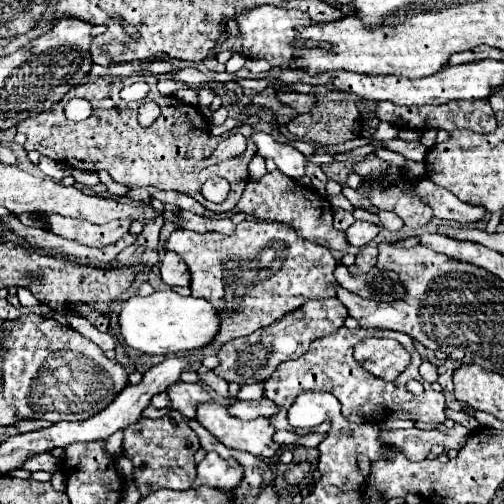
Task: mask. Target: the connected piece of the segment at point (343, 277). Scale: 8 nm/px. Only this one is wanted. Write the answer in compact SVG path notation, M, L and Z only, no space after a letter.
M347 253L342 257L338 268L334 270L334 278L338 280L338 284L342 288L346 288L346 290L350 290L362 298L376 300L376 302L394 302L406 294L404 284L400 282L398 274L392 270L384 270L384 268L374 266L366 274L350 276L346 266L351 266L355 260L354 255Z

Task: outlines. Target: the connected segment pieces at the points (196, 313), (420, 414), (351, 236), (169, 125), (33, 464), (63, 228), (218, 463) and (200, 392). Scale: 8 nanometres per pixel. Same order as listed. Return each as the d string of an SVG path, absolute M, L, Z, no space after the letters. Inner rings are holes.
M158 290L146 298L132 296L120 302L118 324L122 338L130 348L136 348L144 354L170 354L170 352L188 352L204 348L212 342L218 330L218 318L208 300L194 296L180 296L174 290Z
M340 328L336 330L336 334L330 334L330 336L324 336L320 340L314 340L308 348L308 352L302 356L302 358L296 358L296 360L288 360L288 362L282 362L276 372L272 374L272 378L264 380L264 396L274 400L280 410L276 416L270 418L272 426L276 430L290 430L290 432L296 432L300 436L308 434L308 430L296 430L288 424L288 408L292 406L294 402L294 396L300 392L300 390L326 390L330 394L334 394L340 404L342 404L342 416L348 420L348 422L372 422L372 424L378 424L390 416L398 416L398 418L404 418L404 420L414 420L414 422L428 422L428 424L444 424L446 422L446 416L444 416L444 394L442 392L436 392L432 390L430 382L422 380L422 376L418 374L418 366L420 366L422 358L420 354L416 352L414 348L414 340L408 336L408 334L402 334L402 332L390 332L390 330L364 330L364 328L356 328L356 330L348 330L348 328ZM370 336L378 336L378 338L394 338L402 344L408 352L410 352L411 362L410 366L406 368L406 372L402 372L396 380L388 382L388 380L382 380L382 378L376 378L372 376L370 372L366 372L352 356L354 352L354 346L364 340L364 338L370 338ZM410 378L416 378L418 382L424 384L424 394L420 396L414 396L410 392L406 392L404 384L406 380Z
M356 220L348 230L346 230L346 238L348 238L348 244L360 248L368 242L374 240L374 236L378 234L378 226L372 224L372 222L362 222L362 220Z
M100 76L98 80L100 80L98 94L94 94L92 78L88 78L84 84L72 88L60 102L56 102L52 110L38 112L38 114L22 120L16 128L18 128L18 132L26 134L26 138L28 138L24 148L28 152L36 150L42 156L72 164L72 168L78 168L78 170L88 170L88 172L90 170L92 172L106 170L112 176L112 180L116 180L118 184L124 184L128 188L150 184L160 190L184 192L214 212L226 212L226 210L234 208L234 204L240 200L247 184L248 164L250 164L252 156L256 154L256 146L252 142L248 142L248 148L244 154L240 154L228 162L222 162L220 176L228 180L230 194L224 202L214 204L202 196L202 184L208 178L202 178L204 170L198 170L196 166L198 166L198 160L204 160L212 154L212 150L224 136L210 134L210 122L200 114L200 110L196 106L182 104L182 102L168 104L168 106L160 108L160 116L154 120L152 126L142 128L136 118L140 102L128 104L124 100L120 102L116 98L110 98L112 84L108 84L108 82L112 82L112 78ZM70 98L86 98L92 104L90 118L86 118L82 122L66 120L64 104Z
M42 452L42 454L36 454L36 456L28 458L28 460L22 464L22 468L28 470L28 472L34 472L34 470L56 472L56 470L60 470L60 462L58 462L58 458L54 458L50 452Z
M42 214L48 222L48 230L56 236L62 236L66 240L76 240L84 246L92 248L104 248L110 244L116 244L128 230L130 230L130 220L114 220L108 224L90 224L86 220L76 220L76 218L66 218L60 214Z
M208 452L206 458L198 464L198 476L194 484L206 484L218 490L234 490L236 482L240 482L244 470L236 460L224 460L216 452Z
M176 382L168 386L166 390L170 398L170 408L180 410L188 418L196 416L196 404L198 402L210 402L210 394L200 386L200 384L186 384L186 382Z

